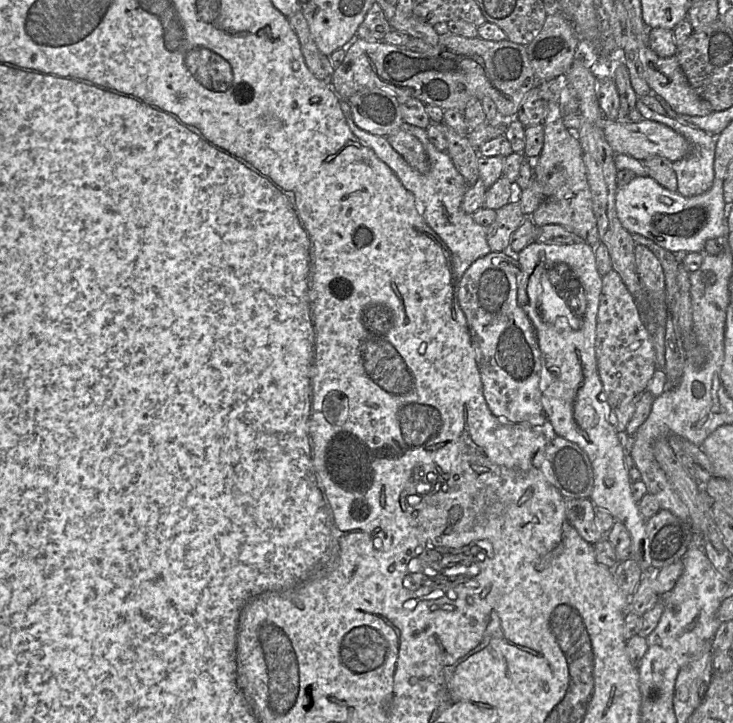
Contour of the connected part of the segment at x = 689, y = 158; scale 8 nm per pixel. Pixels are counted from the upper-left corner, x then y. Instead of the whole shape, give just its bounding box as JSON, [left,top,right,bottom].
[636,97,717,197]

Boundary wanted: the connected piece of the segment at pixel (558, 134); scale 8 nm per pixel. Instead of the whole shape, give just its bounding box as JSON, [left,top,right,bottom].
[528,75,600,248]

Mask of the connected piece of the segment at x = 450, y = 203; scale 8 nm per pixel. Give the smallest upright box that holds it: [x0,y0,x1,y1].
[340,99,492,278]

